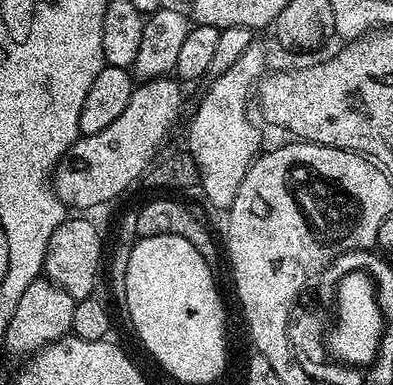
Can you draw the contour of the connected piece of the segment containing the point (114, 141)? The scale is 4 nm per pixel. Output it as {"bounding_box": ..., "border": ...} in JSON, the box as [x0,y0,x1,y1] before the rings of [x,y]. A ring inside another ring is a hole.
{"bounding_box":[50,76,184,211],"border":[[[171,76],[145,80],[133,88],[126,111],[110,127],[98,131],[98,135],[77,139],[67,157],[57,165],[50,182],[60,202],[72,211],[96,209],[122,196],[139,177],[141,180],[157,160],[159,149],[184,109],[184,93],[180,88],[181,82]]]}

